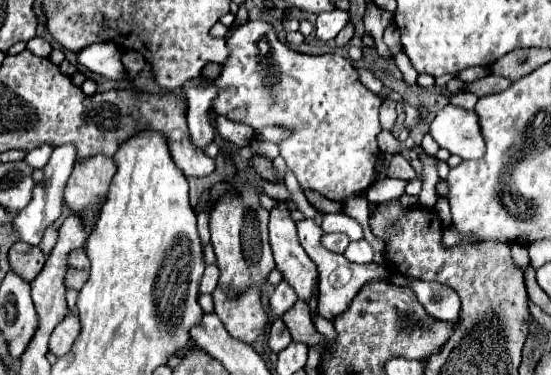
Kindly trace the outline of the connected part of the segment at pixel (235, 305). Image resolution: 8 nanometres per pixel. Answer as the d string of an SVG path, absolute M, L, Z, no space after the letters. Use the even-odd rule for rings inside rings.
M216 289L212 297L214 313L228 333L244 343L252 343L268 323L268 315L260 305L260 293L254 289L242 293L238 299L228 299L222 289Z

